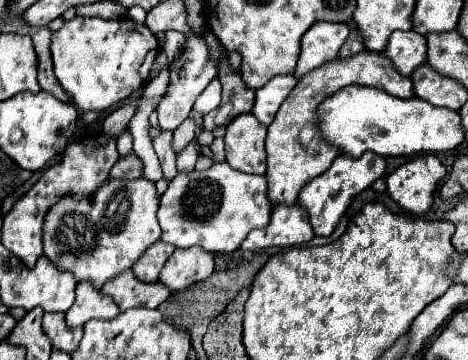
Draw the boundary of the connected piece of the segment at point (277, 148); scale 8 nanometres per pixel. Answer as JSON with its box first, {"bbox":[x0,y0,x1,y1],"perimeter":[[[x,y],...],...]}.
{"bbox":[267,52,413,204],"perimeter":[[[359,52],[357,56],[351,58],[335,58],[331,62],[325,62],[323,66],[311,70],[309,74],[305,74],[297,86],[291,90],[291,94],[285,98],[285,102],[281,104],[275,120],[269,126],[269,134],[267,134],[267,196],[271,200],[271,204],[295,204],[297,202],[297,194],[303,186],[303,182],[309,182],[311,178],[315,178],[317,174],[325,172],[327,166],[331,166],[331,162],[335,160],[335,156],[339,154],[339,150],[335,146],[327,146],[319,134],[309,142],[309,144],[301,144],[299,140],[299,132],[301,128],[309,122],[309,118],[315,118],[315,108],[317,104],[331,96],[333,92],[337,92],[339,88],[347,86],[347,84],[361,84],[361,86],[373,86],[373,88],[381,88],[397,98],[411,98],[413,90],[411,90],[411,80],[401,76],[393,64],[375,52]]]}

